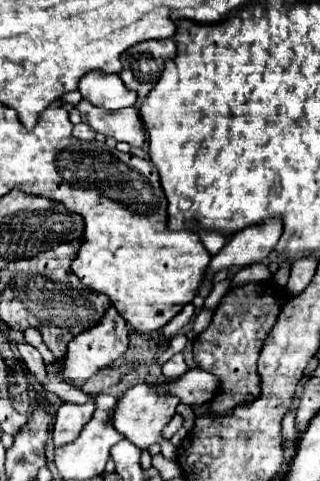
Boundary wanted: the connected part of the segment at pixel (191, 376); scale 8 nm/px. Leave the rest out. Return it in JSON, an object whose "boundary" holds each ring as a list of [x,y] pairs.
{"boundary":[[[189,369],[179,381],[157,383],[159,395],[175,395],[185,405],[209,405],[221,391],[219,379],[203,369]]]}

